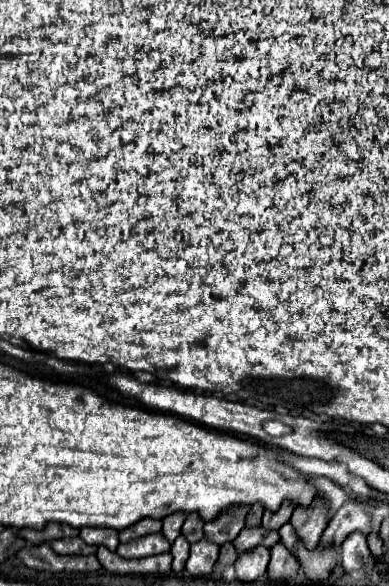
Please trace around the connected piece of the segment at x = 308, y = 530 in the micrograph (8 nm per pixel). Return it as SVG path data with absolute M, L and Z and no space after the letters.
M317 495L309 507L295 507L291 521L307 549L315 549L319 545L321 533L329 525L331 515L331 505L323 495Z

